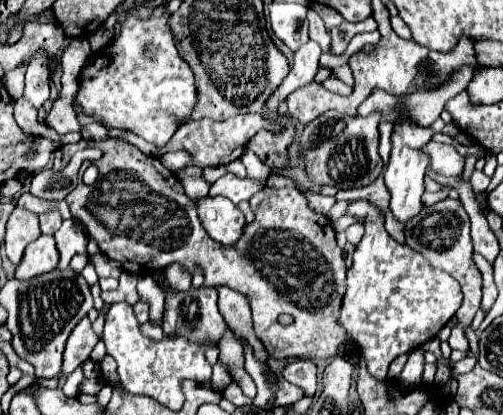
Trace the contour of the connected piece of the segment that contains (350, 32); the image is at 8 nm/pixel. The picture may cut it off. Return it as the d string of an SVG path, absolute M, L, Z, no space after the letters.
M372 17L364 19L364 21L358 21L358 23L348 23L344 21L340 27L334 27L330 29L330 37L332 37L332 43L330 43L330 53L332 55L342 55L350 43L350 39L358 33L366 33L366 31L374 31L376 29L376 23Z

